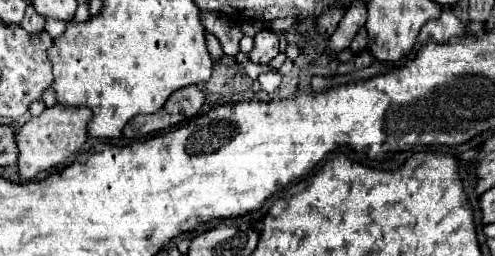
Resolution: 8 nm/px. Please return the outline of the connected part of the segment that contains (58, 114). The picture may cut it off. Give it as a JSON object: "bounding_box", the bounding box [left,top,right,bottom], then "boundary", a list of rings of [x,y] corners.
{"bounding_box":[16,104,92,180],"boundary":[[[56,104],[52,108],[46,108],[40,116],[32,116],[18,132],[16,132],[16,144],[18,144],[18,172],[26,180],[34,180],[40,172],[46,172],[66,160],[70,160],[86,142],[86,124],[90,122],[92,112],[82,106],[62,106]]]}

